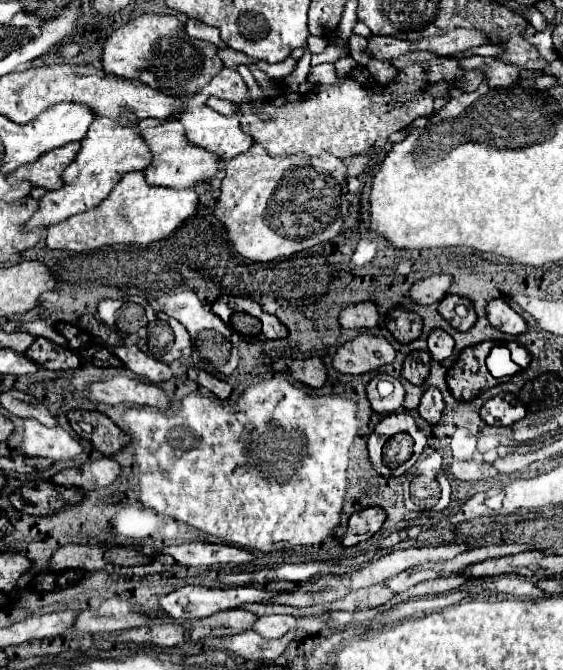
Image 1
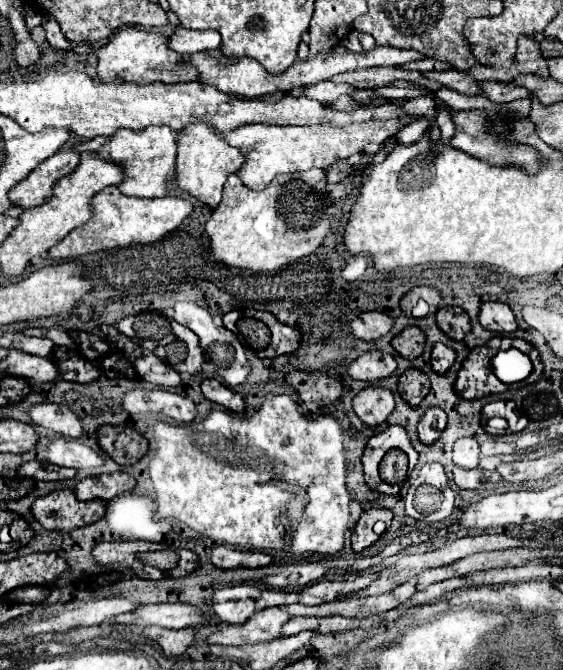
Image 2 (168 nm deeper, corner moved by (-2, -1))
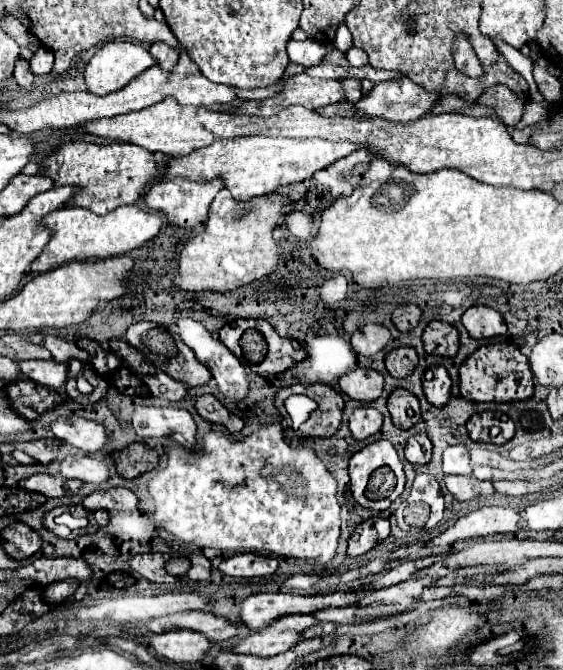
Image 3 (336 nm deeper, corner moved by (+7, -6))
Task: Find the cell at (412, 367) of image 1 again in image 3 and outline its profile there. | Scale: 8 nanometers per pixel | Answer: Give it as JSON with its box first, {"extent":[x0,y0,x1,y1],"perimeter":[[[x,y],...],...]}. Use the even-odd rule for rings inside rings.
{"extent":[387,389,419,429],"perimeter":[[[395,389],[389,395],[387,409],[389,409],[391,417],[393,417],[395,427],[399,427],[399,429],[411,429],[419,419],[419,401],[417,401],[417,397],[413,393],[409,393],[405,389]],[[407,409],[413,409],[417,415],[413,419],[407,417]]]}

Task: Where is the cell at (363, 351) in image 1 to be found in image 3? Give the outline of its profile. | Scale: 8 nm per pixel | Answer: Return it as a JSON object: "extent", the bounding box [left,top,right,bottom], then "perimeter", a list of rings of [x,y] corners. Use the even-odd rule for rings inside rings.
{"extent":[339,367,383,403],"perimeter":[[[359,367],[359,369],[343,375],[339,379],[339,387],[347,397],[351,397],[355,401],[371,403],[371,401],[379,399],[383,393],[383,377],[373,369]]]}

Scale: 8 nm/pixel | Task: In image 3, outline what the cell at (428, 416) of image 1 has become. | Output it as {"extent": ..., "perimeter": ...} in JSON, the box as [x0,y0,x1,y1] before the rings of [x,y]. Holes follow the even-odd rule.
{"extent":[405,433,431,465],"perimeter":[[[421,433],[407,441],[405,459],[413,465],[425,465],[431,461],[431,441],[427,439],[427,435]]]}

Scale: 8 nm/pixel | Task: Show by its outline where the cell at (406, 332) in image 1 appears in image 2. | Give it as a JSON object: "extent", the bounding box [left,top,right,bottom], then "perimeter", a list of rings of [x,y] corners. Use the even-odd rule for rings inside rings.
{"extent":[392,326,426,360],"perimeter":[[[408,326],[398,336],[394,336],[392,346],[396,348],[396,352],[400,356],[412,360],[412,358],[418,358],[422,354],[424,340],[426,340],[426,334],[418,326]]]}

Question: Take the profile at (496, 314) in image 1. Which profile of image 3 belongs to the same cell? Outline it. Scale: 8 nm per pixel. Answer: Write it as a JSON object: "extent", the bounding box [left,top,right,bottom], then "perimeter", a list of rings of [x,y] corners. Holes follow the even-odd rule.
{"extent":[461,305,507,339],"perimeter":[[[477,305],[477,307],[469,307],[463,313],[461,323],[465,325],[465,329],[469,331],[471,337],[475,339],[483,339],[483,337],[497,337],[503,335],[507,331],[503,317],[485,305]]]}

